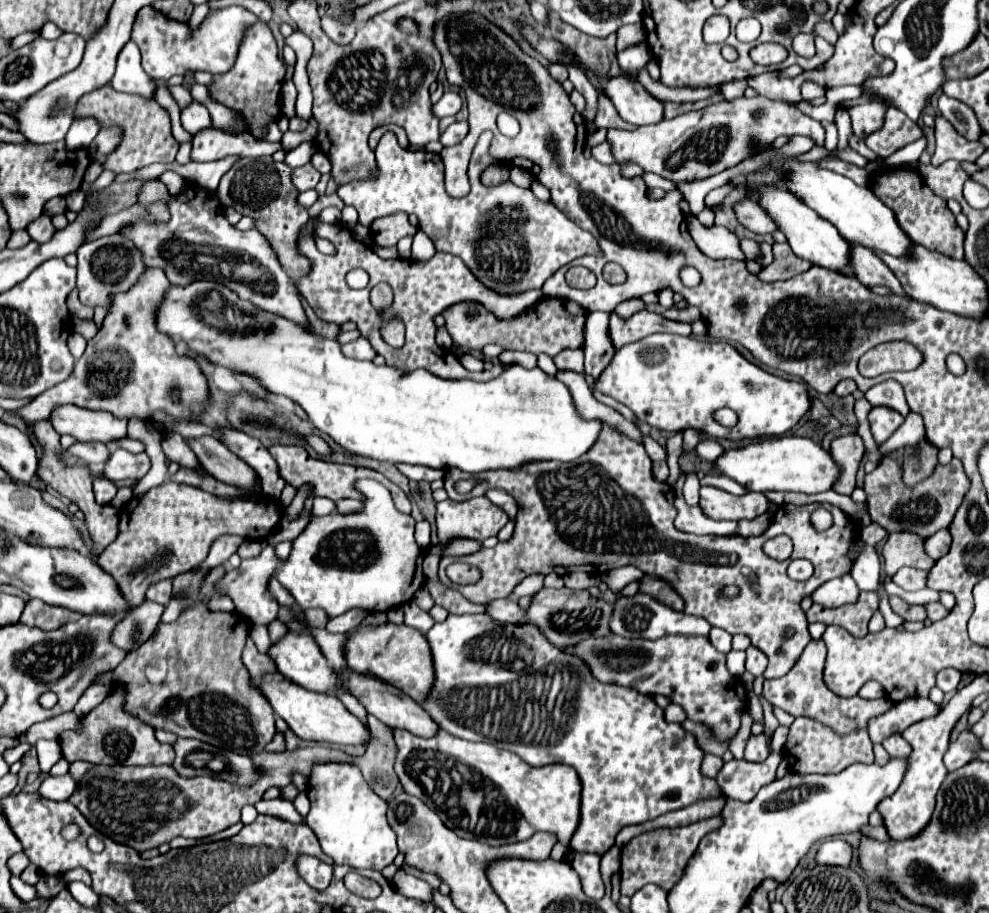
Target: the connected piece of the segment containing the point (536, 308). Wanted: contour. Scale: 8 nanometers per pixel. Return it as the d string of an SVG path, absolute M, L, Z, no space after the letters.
M540 298L530 310L526 310L510 320L494 318L484 306L480 306L476 302L460 302L460 304L454 304L448 310L444 310L442 316L446 318L446 330L452 336L454 348L482 350L486 344L498 344L504 350L524 350L524 352L532 352L532 354L546 352L550 356L556 356L554 364L560 370L584 372L582 350L564 350L564 348L580 348L584 344L582 328L584 328L586 312L576 302L568 302L562 298Z

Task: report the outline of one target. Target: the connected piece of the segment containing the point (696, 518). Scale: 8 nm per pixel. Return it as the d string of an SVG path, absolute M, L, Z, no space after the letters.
M682 494L676 496L676 508L678 508L678 516L676 516L676 528L682 532L690 532L690 534L720 534L720 536L728 536L728 534L736 534L738 532L738 522L716 522L716 520L708 520L706 516L702 516L702 510L698 506L688 506L682 498Z

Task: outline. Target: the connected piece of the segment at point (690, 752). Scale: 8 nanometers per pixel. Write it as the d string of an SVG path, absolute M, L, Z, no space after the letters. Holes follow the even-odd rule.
M450 614L442 624L434 624L430 632L426 634L430 648L432 648L432 658L434 658L434 670L436 670L436 684L432 688L430 700L426 700L422 706L428 710L428 714L440 724L442 730L446 730L452 736L470 740L470 742L488 742L492 746L498 746L502 750L518 754L524 762L530 766L544 766L544 764L554 764L554 762L564 762L568 766L574 766L580 780L582 780L582 808L580 808L580 826L576 834L572 836L570 848L574 852L594 852L594 854L604 854L612 844L620 828L628 824L642 824L648 820L654 820L666 812L690 806L698 800L710 800L712 792L722 792L716 778L708 778L702 774L702 760L704 760L704 750L698 746L696 736L692 732L686 732L682 724L670 724L664 722L664 710L654 702L652 696L640 694L638 690L632 690L632 686L614 686L614 684L602 684L596 678L592 678L592 672L588 670L588 664L576 656L570 656L568 652L552 646L540 628L534 624L500 624L486 614ZM674 736L680 738L680 744L674 744Z

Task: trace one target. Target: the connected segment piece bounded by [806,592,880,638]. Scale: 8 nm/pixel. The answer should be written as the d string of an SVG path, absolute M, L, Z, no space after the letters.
M860 592L858 602L846 604L840 608L824 608L820 604L812 604L812 608L806 612L808 622L824 622L824 624L836 624L846 628L852 636L862 638L868 634L868 620L880 606L878 592Z

